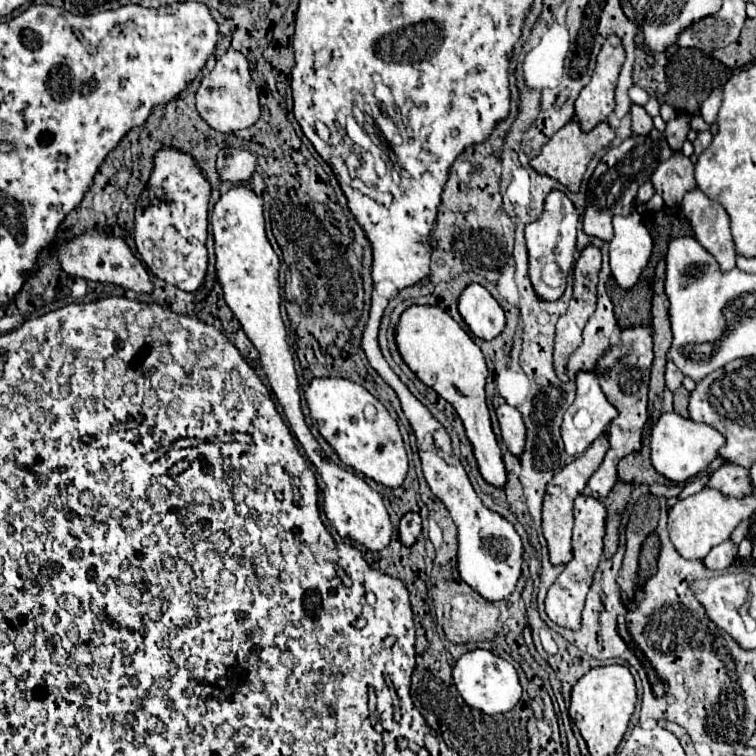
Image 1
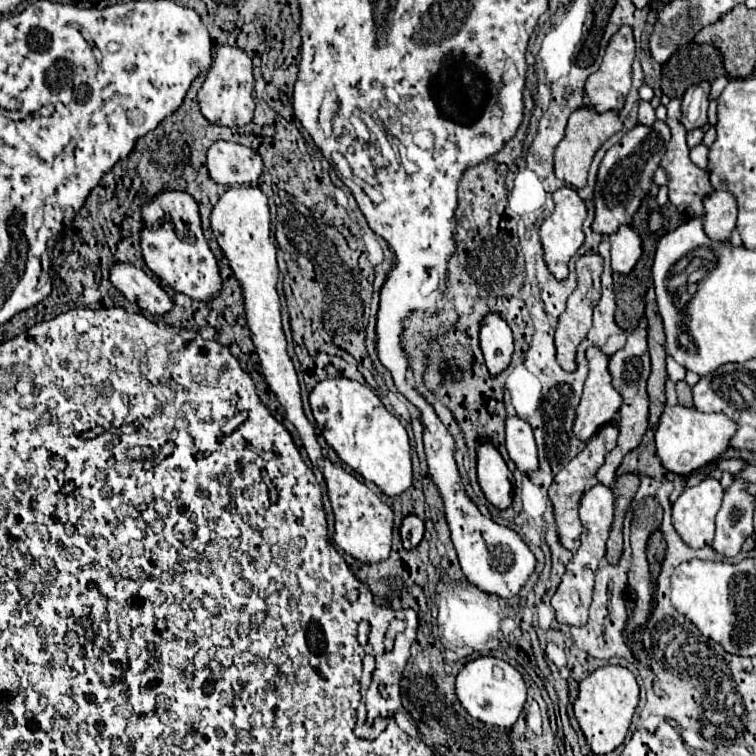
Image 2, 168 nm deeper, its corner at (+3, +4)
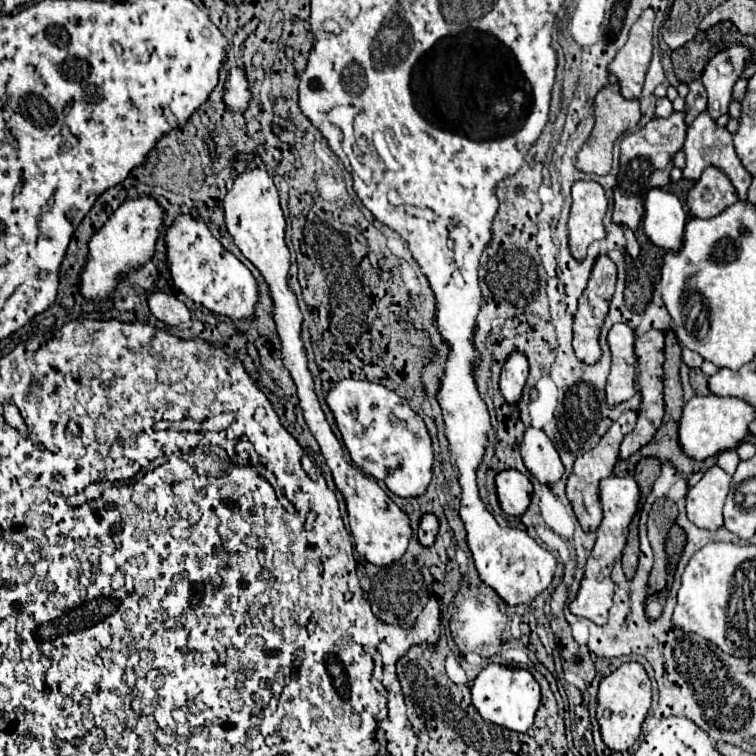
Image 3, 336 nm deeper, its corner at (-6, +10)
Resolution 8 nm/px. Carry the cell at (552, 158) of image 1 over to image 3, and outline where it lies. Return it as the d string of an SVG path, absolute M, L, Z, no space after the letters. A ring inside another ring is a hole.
M611 82L609 86L605 86L597 96L595 96L595 102L593 102L593 108L595 108L595 126L593 126L593 132L589 134L589 140L581 146L581 150L577 152L577 168L581 172L587 172L587 174L597 174L597 176L605 176L609 174L611 170L611 150L613 150L613 142L629 128L635 128L639 118L641 118L641 112L639 112L639 102L637 100L625 100L621 94L619 94L619 86L615 82Z

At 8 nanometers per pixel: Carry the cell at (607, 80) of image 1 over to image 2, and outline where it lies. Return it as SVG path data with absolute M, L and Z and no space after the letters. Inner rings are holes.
M622 26L610 40L602 66L588 76L586 82L586 96L590 100L590 104L598 110L598 112L608 112L608 110L622 110L624 102L626 102L626 94L632 86L632 62L636 56L636 44L634 44L634 34L630 26Z

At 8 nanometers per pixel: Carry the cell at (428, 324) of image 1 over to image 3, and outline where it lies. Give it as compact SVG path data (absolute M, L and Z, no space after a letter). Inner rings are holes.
M507 468L497 472L495 484L497 484L497 498L503 512L511 516L521 516L527 510L533 494L533 486L529 478L517 472L515 468Z

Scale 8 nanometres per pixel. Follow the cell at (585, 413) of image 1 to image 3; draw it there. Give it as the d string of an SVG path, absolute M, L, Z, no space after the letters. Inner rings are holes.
M613 324L607 342L611 348L611 372L605 384L605 404L613 408L635 394L637 356L633 352L633 330L627 324Z

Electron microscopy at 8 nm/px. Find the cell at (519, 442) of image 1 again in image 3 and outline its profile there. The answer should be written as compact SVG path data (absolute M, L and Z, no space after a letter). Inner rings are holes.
M533 426L525 428L523 442L521 442L521 458L527 470L541 484L551 484L559 480L563 474L563 464L551 440L545 436L543 430L537 430Z

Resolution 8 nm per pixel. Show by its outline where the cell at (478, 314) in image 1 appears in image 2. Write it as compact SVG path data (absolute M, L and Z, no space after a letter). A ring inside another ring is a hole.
M492 312L484 318L484 326L480 328L480 348L484 352L490 376L498 376L508 368L514 352L512 330L500 318L500 314Z

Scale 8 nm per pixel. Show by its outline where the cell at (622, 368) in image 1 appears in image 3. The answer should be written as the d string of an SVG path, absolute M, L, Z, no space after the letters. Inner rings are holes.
M649 330L635 342L635 354L637 354L637 384L641 388L641 406L637 410L639 418L635 424L635 430L629 432L621 442L619 458L627 460L631 454L635 454L641 446L645 446L657 432L661 418L663 418L663 332L661 330Z

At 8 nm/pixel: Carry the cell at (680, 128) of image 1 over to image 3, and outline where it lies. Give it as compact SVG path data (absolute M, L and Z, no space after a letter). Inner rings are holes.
M731 46L719 52L703 70L701 82L707 90L707 112L715 120L727 112L731 102L731 90L737 82L739 74L745 68L745 60L749 58L749 50L743 46Z

